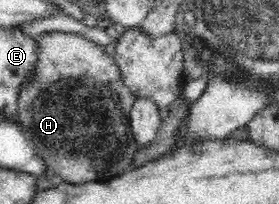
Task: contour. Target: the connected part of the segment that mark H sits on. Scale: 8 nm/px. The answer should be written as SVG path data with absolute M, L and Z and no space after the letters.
M48 32L40 35L38 38L38 65L36 71L34 71L32 77L28 77L22 83L20 93L18 93L18 122L20 122L22 130L25 131L27 137L38 149L38 155L46 162L46 167L52 169L56 175L60 175L64 182L71 184L106 182L130 169L134 153L139 149L139 145L136 143L134 134L132 134L132 130L130 129L130 109L132 109L135 99L136 96L132 94L132 91L126 87L124 80L122 80L122 74L120 74L116 60L104 52L103 46L99 46L80 34Z

